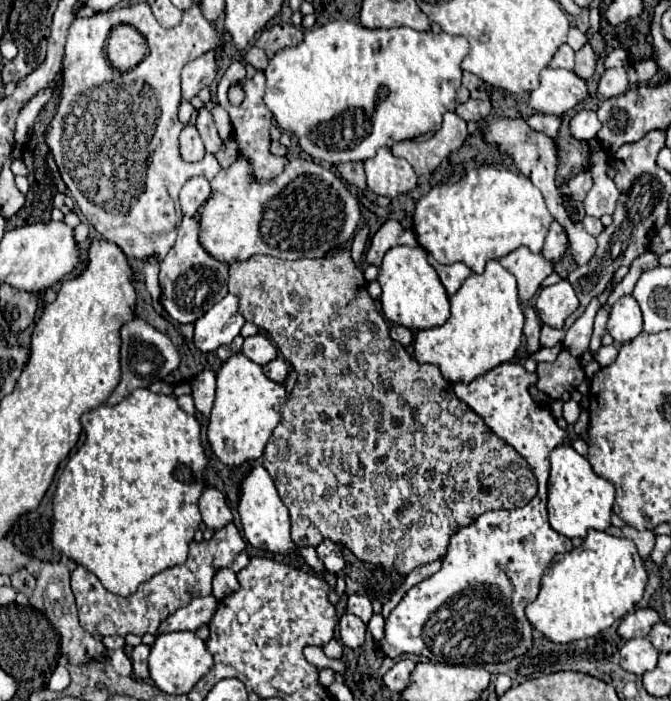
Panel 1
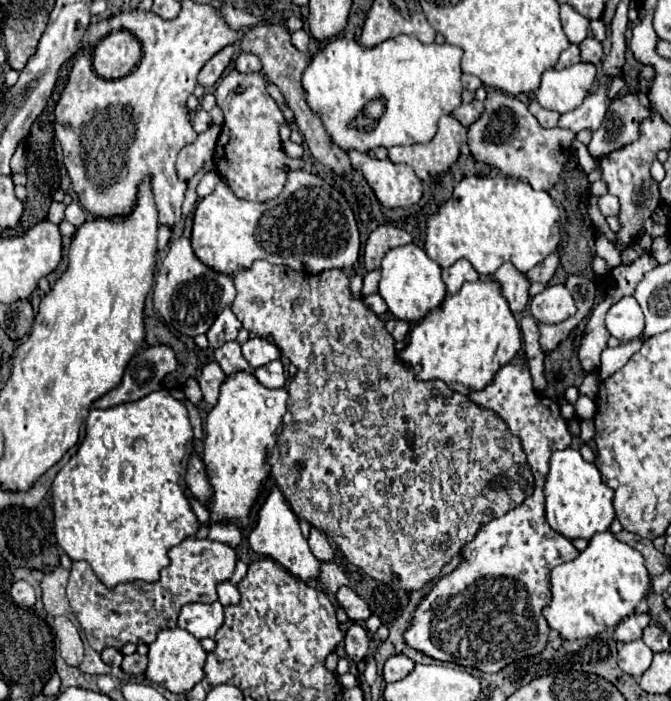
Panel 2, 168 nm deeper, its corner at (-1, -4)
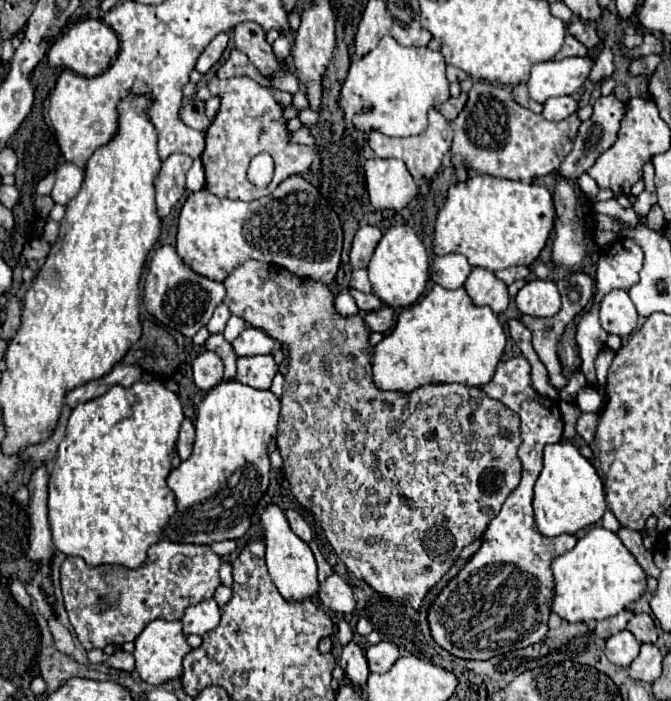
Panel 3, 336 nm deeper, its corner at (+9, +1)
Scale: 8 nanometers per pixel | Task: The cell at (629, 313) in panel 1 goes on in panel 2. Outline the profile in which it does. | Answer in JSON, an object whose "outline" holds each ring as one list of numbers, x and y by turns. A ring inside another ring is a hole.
{"outline":[[624,297,606,313,606,329,620,343,628,343,642,335,644,313,634,297]]}

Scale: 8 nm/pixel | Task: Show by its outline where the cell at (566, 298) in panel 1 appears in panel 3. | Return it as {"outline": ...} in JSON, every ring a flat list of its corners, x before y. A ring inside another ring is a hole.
{"outline":[[530,280,516,294,516,306,522,314,550,318,560,310,560,294,552,280]]}

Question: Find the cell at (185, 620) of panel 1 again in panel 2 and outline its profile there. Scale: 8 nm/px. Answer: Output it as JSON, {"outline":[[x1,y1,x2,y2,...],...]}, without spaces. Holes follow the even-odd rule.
{"outline":[[214,601,210,605,206,605,206,603,188,603,188,605,182,607,182,611,178,615,178,627,192,633,196,639,214,637,222,623,224,623,224,607,218,601]]}

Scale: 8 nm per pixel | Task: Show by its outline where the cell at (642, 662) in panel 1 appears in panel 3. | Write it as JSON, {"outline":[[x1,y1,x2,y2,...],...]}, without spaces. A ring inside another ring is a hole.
{"outline":[[622,630,606,640,606,658,622,668,628,668,632,664,632,660,638,656,638,650,640,642,628,630]]}

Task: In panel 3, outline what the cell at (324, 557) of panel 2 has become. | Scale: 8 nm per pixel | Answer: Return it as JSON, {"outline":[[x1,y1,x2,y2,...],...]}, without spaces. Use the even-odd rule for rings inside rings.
{"outline":[[286,510,284,514,286,514,286,518,290,522,290,528,294,530,294,534,298,534,304,542,310,542,312,540,312,528,308,526,308,522,296,510]]}

